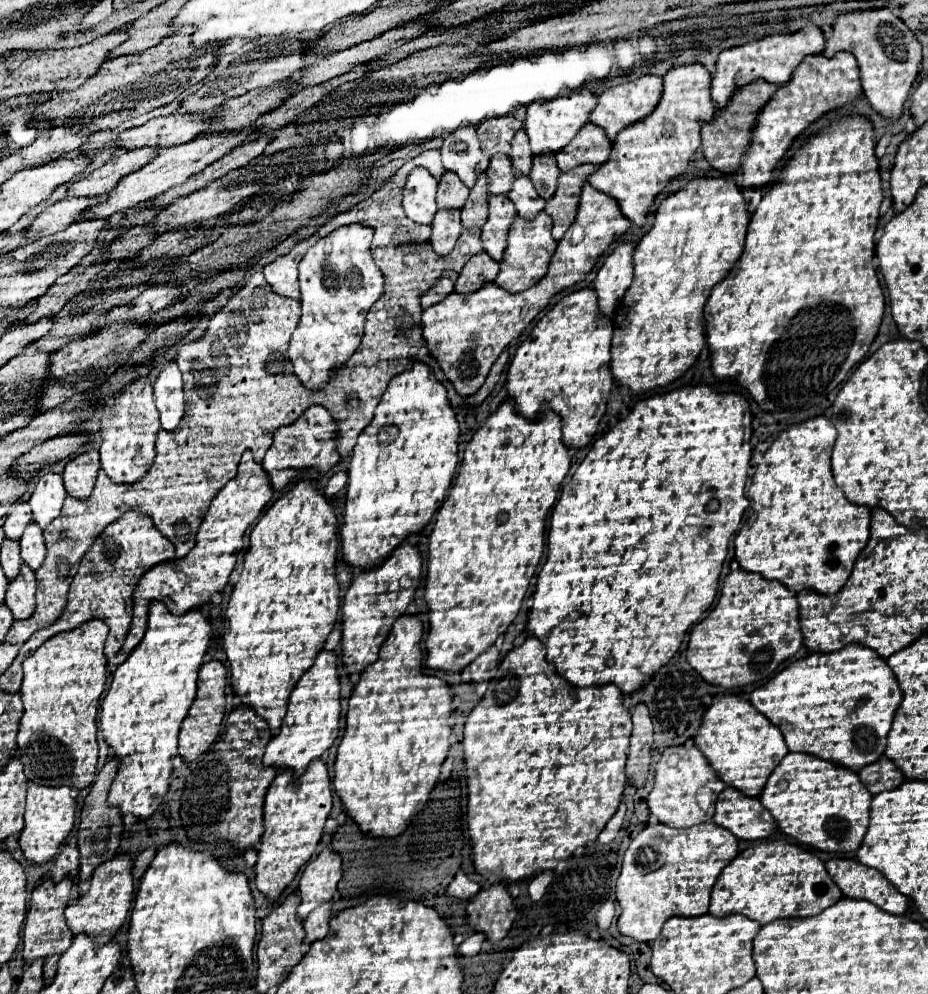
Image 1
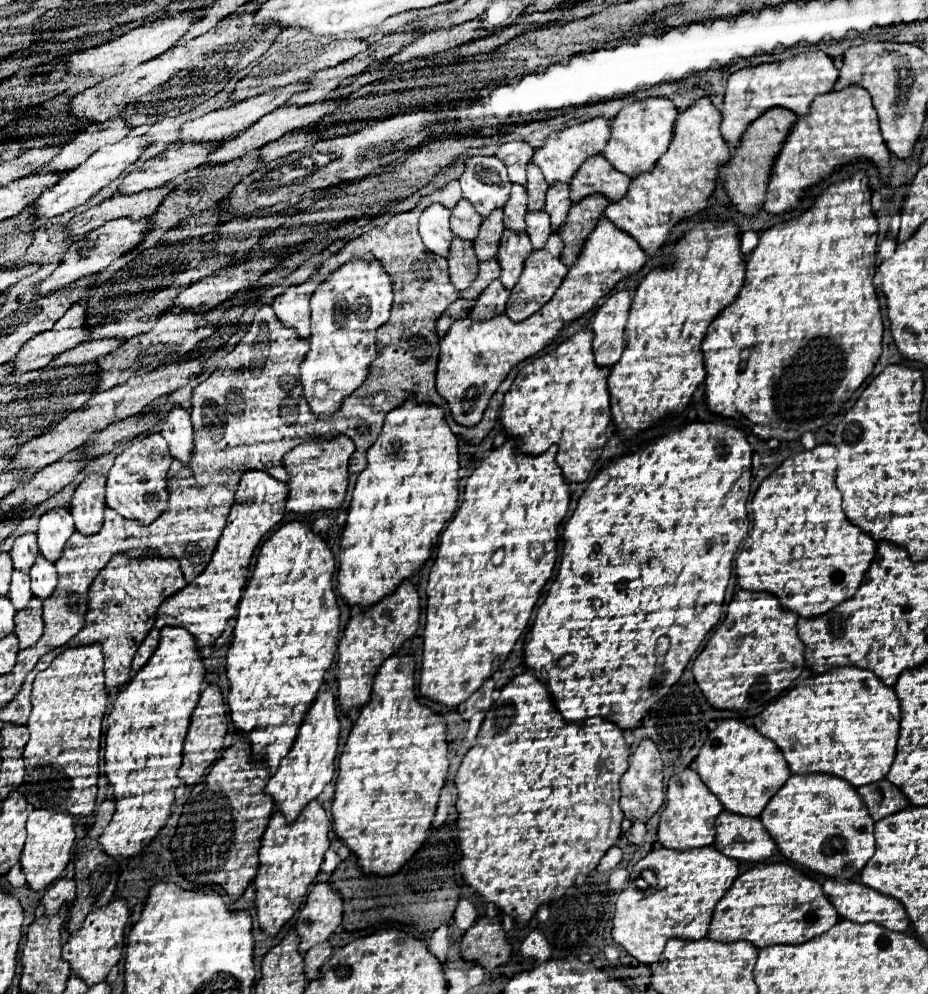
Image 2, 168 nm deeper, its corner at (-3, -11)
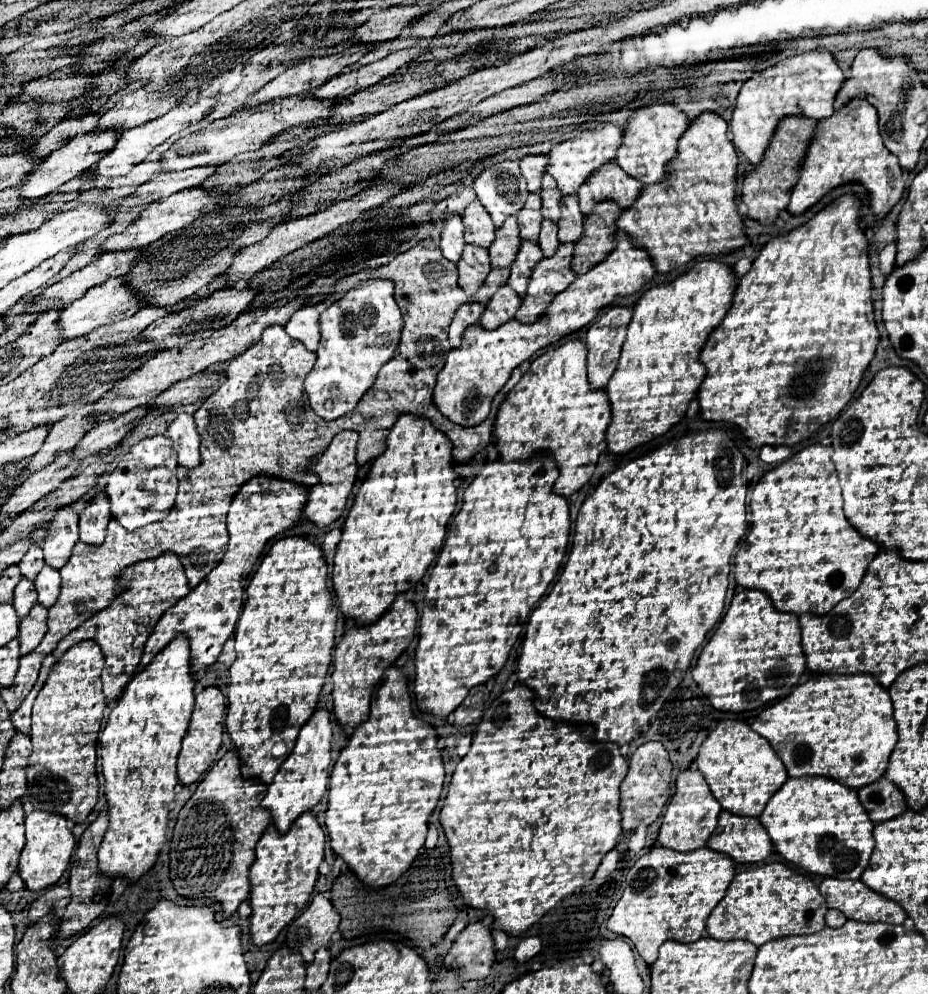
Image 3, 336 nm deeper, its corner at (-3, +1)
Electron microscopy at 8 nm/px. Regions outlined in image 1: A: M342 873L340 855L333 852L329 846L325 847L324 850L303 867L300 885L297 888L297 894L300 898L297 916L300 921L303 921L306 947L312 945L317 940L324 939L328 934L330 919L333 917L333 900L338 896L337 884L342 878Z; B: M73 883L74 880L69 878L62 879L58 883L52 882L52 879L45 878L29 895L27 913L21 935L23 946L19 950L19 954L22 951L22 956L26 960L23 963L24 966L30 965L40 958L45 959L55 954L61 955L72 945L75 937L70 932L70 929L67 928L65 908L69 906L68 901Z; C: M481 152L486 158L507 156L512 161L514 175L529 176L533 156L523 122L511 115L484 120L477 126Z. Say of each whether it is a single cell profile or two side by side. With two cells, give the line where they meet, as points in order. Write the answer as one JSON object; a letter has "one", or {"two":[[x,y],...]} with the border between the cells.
{"A":{"two":[[332,901],[330,900],[318,905],[302,920]]},"B":"one","C":{"two":[[522,129],[512,138],[509,157]]}}

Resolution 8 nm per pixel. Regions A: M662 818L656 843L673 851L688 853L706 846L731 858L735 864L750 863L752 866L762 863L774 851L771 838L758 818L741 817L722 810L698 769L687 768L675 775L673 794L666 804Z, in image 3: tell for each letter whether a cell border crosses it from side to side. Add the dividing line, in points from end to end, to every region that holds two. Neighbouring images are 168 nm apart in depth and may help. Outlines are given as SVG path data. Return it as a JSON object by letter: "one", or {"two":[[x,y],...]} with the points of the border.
{"A":{"two":[[721,809],[717,817],[716,827],[708,837],[706,845]]}}

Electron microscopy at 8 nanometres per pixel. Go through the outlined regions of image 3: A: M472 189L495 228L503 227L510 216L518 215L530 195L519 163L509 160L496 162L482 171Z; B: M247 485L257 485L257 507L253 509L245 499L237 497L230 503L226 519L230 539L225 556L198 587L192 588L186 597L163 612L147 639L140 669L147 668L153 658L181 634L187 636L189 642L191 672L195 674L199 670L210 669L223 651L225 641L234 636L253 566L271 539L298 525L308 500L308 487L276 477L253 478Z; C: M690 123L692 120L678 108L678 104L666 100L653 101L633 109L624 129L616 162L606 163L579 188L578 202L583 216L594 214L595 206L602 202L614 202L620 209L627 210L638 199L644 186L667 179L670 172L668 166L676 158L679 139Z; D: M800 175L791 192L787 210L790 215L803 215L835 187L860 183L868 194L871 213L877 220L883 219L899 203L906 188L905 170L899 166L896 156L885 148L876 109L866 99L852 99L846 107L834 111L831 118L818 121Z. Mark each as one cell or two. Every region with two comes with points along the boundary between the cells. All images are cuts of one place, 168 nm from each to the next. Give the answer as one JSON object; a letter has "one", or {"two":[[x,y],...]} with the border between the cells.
{"A":"one","B":"one","C":{"two":[[615,162],[630,175],[644,185]]},"D":"one"}

